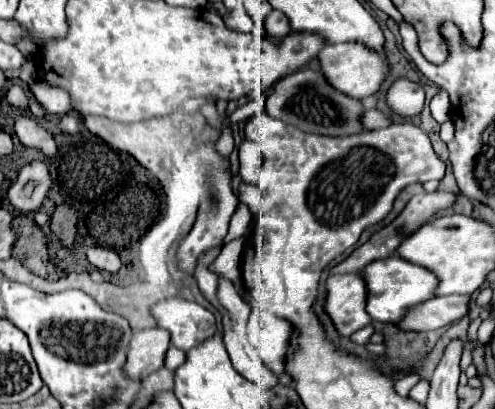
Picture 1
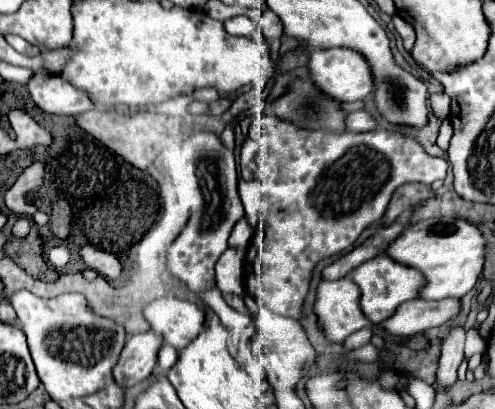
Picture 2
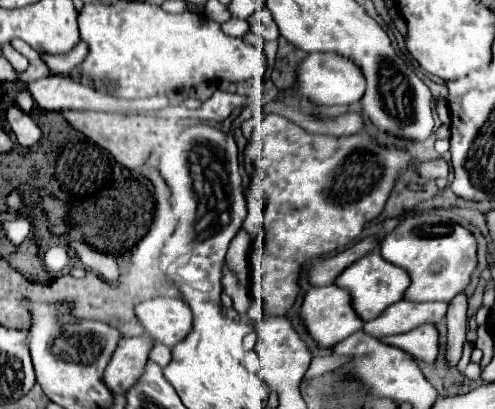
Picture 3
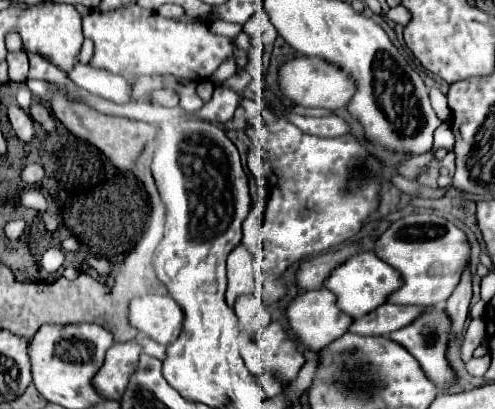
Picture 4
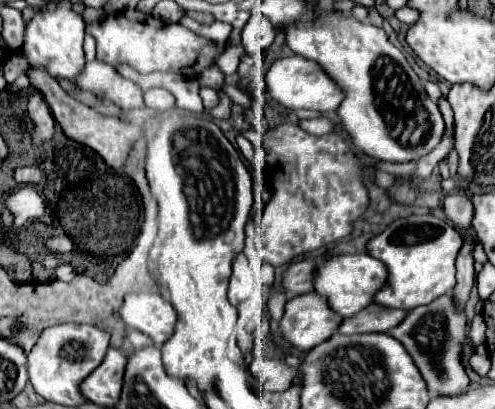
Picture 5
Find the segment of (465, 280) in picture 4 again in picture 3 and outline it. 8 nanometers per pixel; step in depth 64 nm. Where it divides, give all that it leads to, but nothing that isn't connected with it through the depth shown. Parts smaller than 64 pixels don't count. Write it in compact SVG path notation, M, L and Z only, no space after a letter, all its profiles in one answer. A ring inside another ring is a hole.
M460 292L458 296L454 296L450 300L448 316L446 316L446 322L448 322L448 352L446 352L446 358L448 358L450 366L456 366L460 356L462 356L462 344L464 344L466 332L468 332L466 312L468 312L468 296L466 296L466 292Z

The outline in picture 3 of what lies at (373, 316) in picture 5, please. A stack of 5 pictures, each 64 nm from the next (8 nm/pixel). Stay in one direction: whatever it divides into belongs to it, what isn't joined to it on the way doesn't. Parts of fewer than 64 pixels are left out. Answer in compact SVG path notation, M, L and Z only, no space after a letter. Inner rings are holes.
M400 300L388 310L384 310L376 320L364 322L364 332L368 332L374 338L384 338L390 334L402 334L408 332L420 324L436 324L444 318L448 308L448 302L426 302L426 304L416 304L416 302L406 302Z

